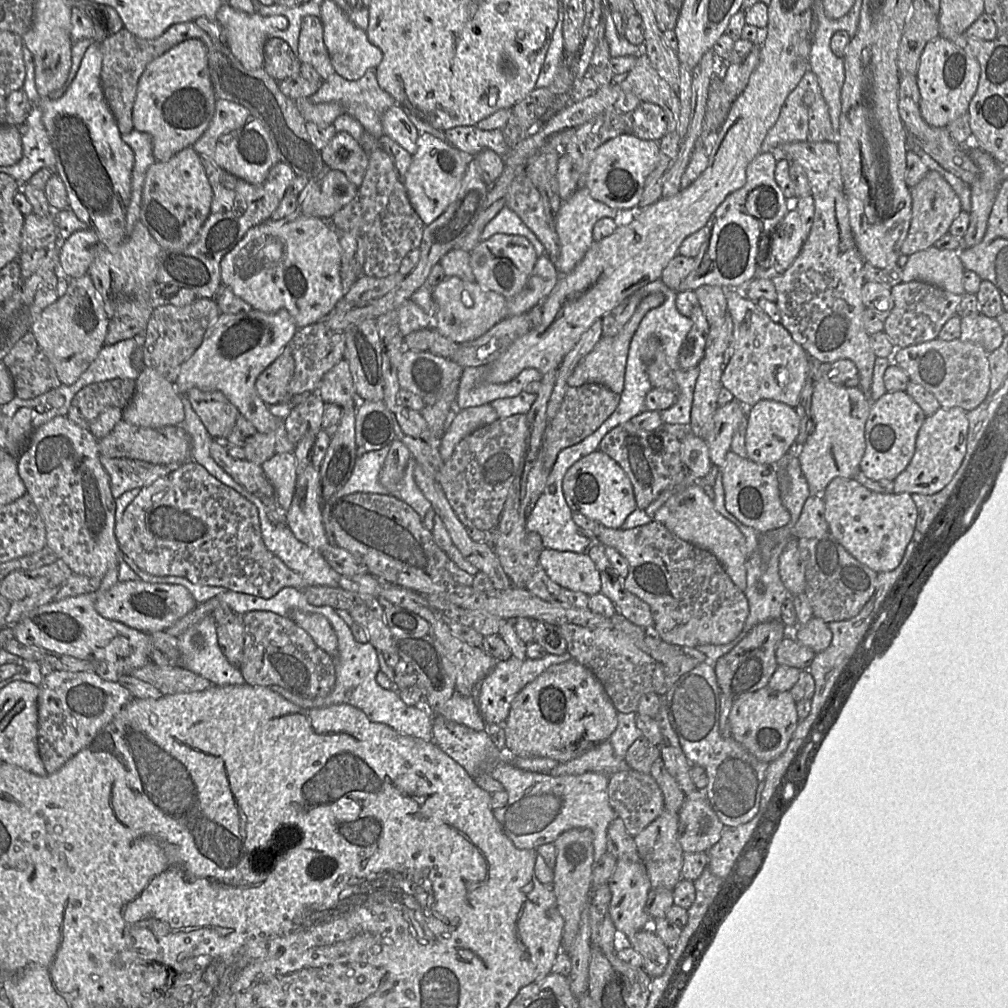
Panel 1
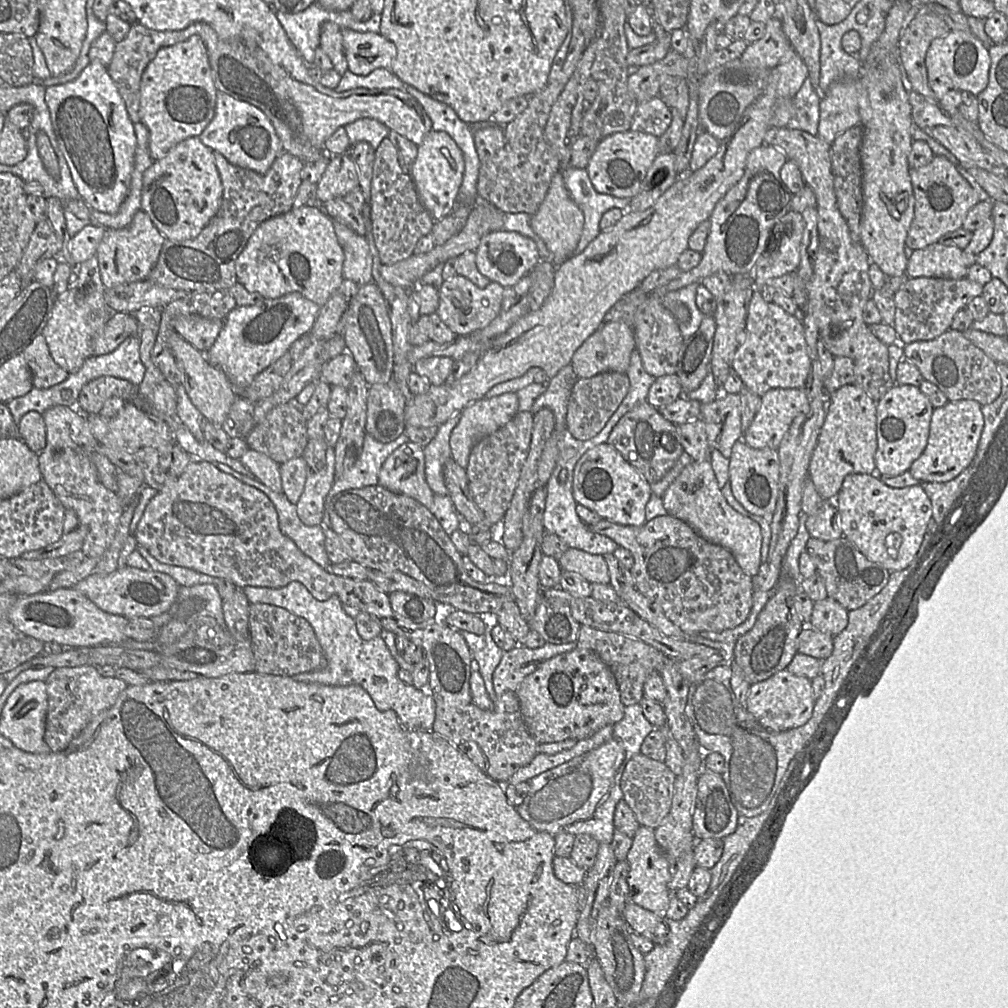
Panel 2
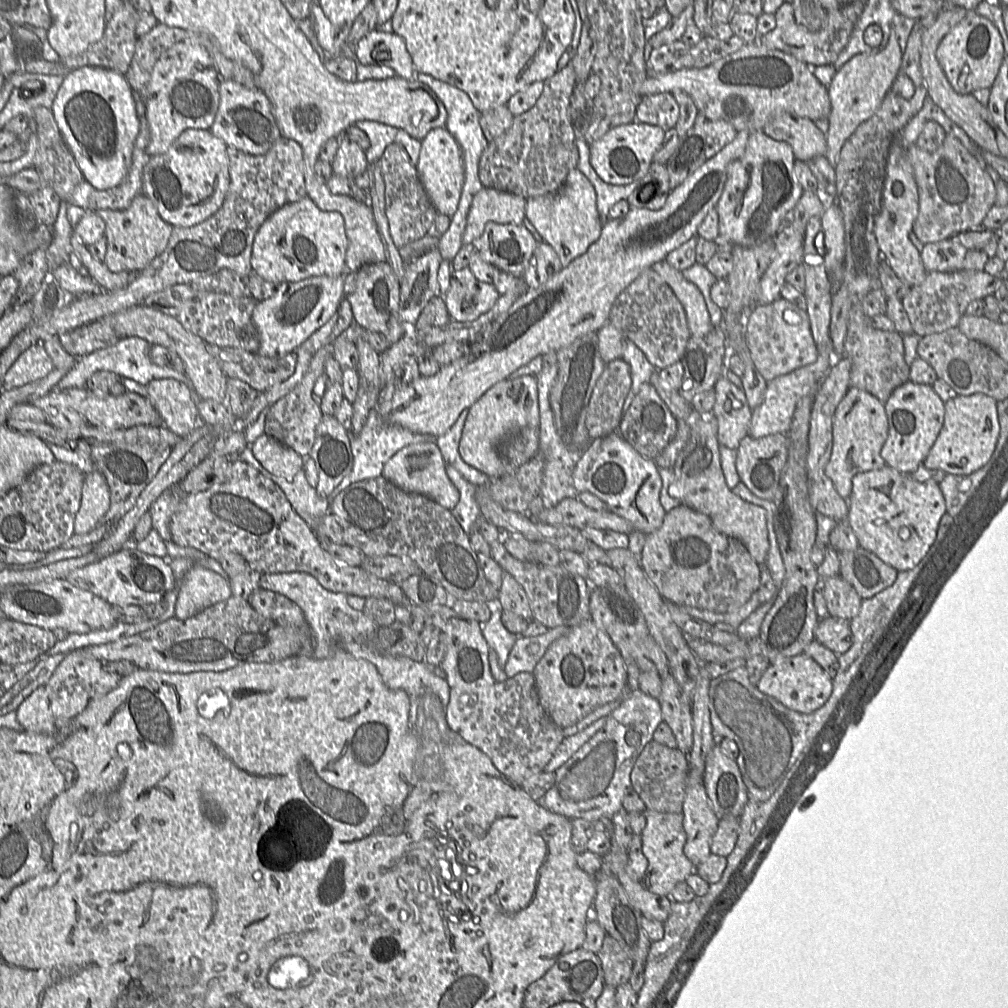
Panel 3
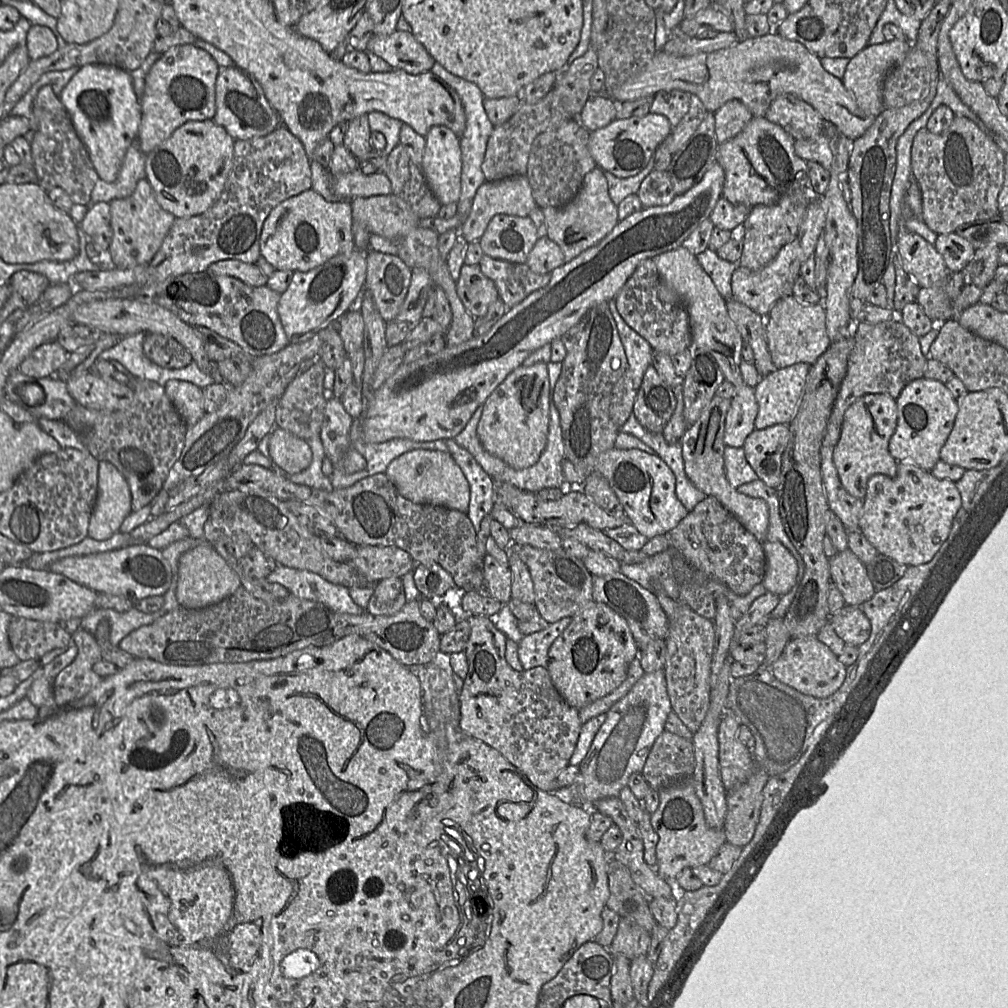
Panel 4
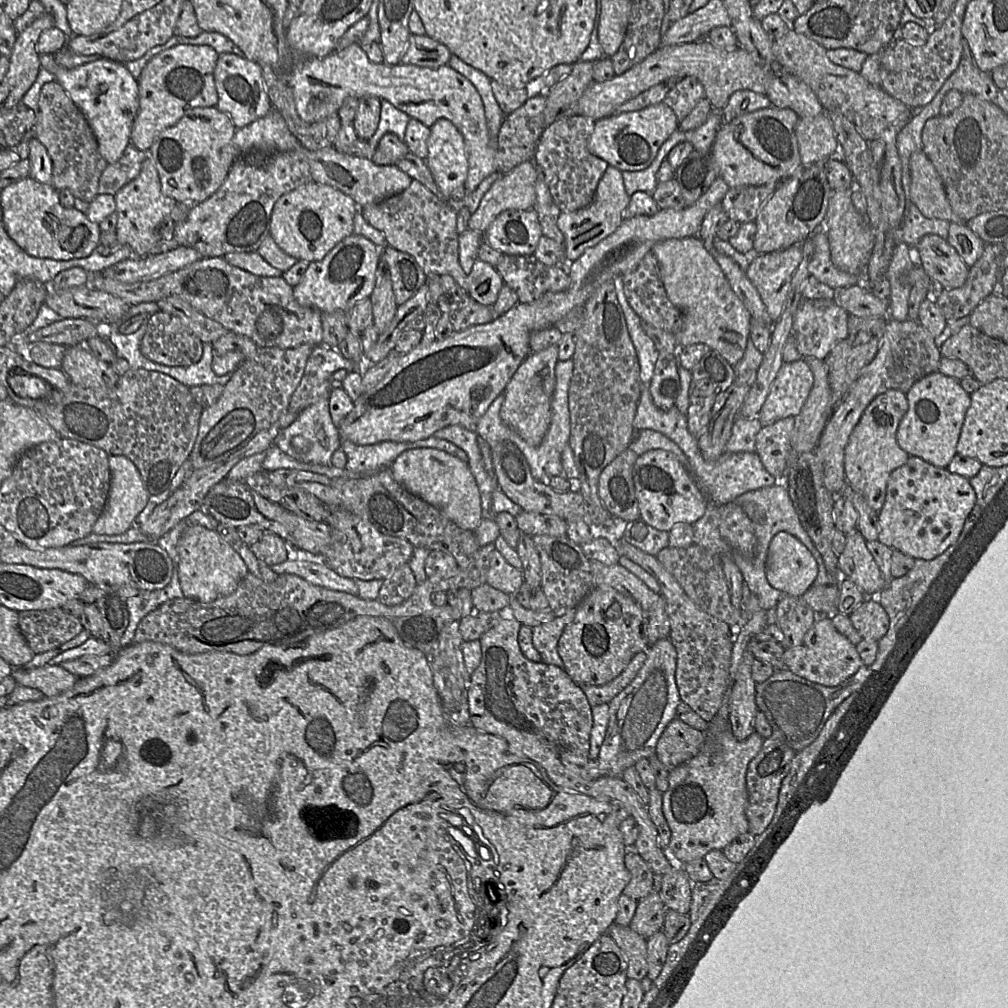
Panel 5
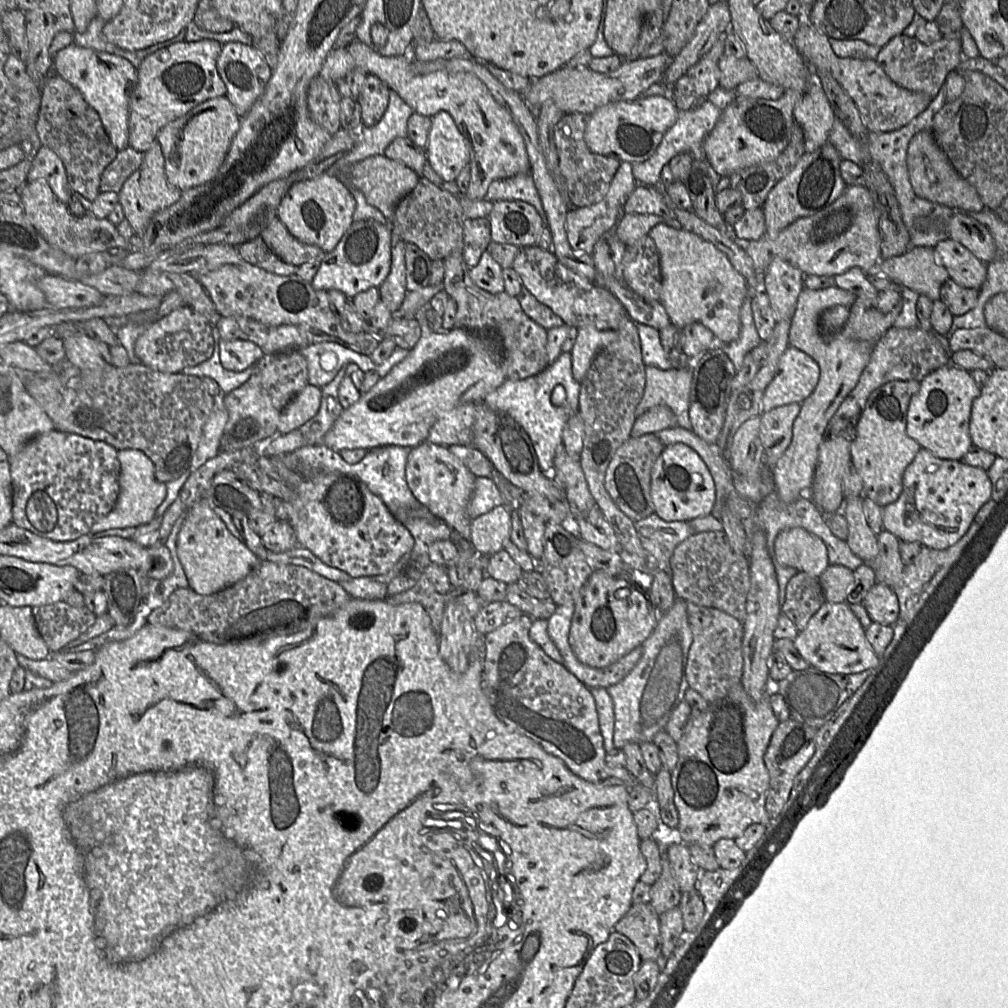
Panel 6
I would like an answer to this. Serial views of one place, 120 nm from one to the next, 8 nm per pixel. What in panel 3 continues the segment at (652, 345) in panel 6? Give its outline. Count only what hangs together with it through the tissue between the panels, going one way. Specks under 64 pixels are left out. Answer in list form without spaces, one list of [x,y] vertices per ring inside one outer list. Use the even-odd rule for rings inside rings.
[[[626,338],[623,345],[622,358],[630,367],[631,388],[623,405],[623,413],[630,407],[642,384],[650,382],[656,368],[649,362],[644,353]]]

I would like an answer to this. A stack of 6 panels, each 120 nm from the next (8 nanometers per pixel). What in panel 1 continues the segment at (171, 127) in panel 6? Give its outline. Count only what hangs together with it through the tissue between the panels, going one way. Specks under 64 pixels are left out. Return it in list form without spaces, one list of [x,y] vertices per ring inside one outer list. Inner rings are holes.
[[[193,146],[177,152],[167,161],[156,161],[146,172],[142,191],[140,221],[161,250],[177,251],[187,247],[198,235],[210,214],[212,188]]]

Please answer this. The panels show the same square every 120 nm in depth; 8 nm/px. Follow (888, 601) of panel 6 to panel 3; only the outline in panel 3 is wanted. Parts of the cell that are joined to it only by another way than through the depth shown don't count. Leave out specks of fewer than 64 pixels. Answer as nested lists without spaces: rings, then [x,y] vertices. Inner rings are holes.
[[[833,616],[820,619],[814,632],[814,639],[837,655],[846,652],[853,639],[850,620]]]

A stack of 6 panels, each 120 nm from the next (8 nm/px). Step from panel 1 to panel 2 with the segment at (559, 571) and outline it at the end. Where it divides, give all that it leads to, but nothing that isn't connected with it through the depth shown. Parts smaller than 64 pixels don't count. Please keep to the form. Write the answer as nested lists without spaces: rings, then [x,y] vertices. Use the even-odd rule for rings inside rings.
[[[569,548],[559,559],[561,570],[576,572],[589,583],[609,583],[609,571],[603,555]]]

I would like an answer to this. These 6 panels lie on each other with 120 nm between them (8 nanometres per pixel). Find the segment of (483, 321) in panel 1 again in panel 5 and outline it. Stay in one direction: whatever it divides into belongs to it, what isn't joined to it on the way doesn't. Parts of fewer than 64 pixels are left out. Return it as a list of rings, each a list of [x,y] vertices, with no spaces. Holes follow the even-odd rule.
[[[476,259],[466,275],[467,291],[478,303],[492,306],[501,290],[503,280],[491,264]]]

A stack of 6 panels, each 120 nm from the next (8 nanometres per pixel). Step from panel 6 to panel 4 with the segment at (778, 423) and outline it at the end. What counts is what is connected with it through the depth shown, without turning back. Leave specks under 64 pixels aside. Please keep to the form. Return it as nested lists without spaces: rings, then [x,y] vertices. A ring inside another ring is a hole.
[[[775,424],[755,429],[746,438],[743,449],[748,463],[759,480],[777,488],[780,482],[782,455],[789,440],[789,425]]]

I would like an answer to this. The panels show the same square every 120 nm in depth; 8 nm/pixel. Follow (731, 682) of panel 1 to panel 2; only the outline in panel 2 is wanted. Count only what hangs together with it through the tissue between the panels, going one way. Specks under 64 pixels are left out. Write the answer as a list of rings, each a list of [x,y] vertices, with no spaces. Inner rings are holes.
[[[779,577],[775,592],[759,614],[754,626],[740,637],[733,648],[733,658],[742,670],[744,679],[751,685],[766,680],[785,669],[797,651],[797,638],[803,623],[794,609],[794,598],[798,595],[801,581],[791,577]]]

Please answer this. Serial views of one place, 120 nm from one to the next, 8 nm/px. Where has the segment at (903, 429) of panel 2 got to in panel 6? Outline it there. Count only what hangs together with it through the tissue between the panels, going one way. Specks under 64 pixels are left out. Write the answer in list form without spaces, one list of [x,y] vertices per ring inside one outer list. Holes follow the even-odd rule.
[[[949,363],[921,381],[919,391],[911,398],[907,412],[906,432],[908,436],[934,456],[944,460],[961,460],[973,446],[970,437],[970,417],[973,401],[979,396],[981,388],[970,375],[970,371]]]

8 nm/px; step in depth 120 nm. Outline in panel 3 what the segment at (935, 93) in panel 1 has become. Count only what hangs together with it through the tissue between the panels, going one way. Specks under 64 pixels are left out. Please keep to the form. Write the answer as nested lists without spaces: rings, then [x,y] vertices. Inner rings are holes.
[[[968,11],[941,41],[936,58],[952,88],[958,94],[973,94],[982,88],[991,88],[1005,58],[1001,35],[992,21]]]

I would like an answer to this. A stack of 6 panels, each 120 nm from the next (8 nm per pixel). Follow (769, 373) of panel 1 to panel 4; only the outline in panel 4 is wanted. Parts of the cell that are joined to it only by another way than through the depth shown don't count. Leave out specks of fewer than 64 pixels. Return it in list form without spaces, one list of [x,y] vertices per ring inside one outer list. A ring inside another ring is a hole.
[[[782,296],[765,317],[767,345],[775,369],[804,362],[812,365],[831,345],[826,330],[823,303],[807,304],[793,296]]]

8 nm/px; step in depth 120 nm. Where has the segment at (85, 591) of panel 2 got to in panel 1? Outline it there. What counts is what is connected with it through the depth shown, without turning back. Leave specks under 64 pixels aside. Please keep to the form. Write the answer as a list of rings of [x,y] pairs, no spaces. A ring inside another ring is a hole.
[[[142,580],[118,581],[97,595],[95,609],[104,618],[121,622],[131,628],[152,634],[174,625],[196,607],[189,591],[176,584],[148,583]]]

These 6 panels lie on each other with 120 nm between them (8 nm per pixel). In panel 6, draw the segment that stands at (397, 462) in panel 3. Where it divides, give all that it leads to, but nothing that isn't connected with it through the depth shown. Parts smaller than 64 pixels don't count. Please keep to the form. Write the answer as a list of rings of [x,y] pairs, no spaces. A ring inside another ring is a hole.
[[[424,441],[409,450],[405,476],[415,498],[436,517],[470,541],[472,520],[468,515],[468,506],[473,494],[476,476],[463,462],[451,453],[448,447]]]

